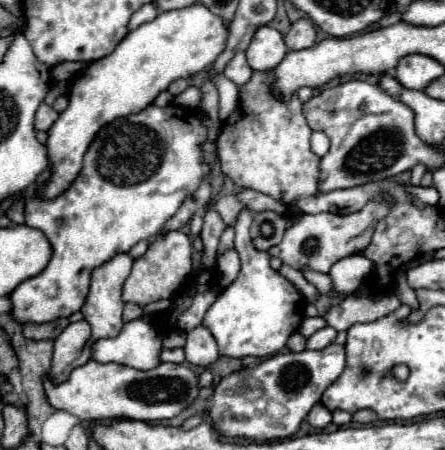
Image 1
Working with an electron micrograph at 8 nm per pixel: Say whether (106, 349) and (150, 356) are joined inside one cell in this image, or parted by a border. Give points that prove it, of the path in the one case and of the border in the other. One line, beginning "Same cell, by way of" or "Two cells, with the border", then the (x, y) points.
Same cell, by way of (141, 348)

